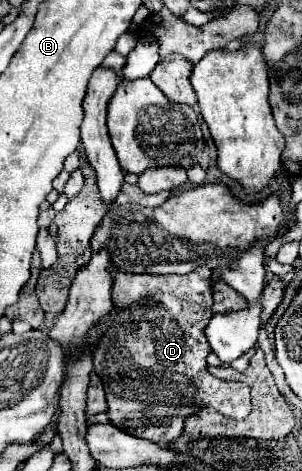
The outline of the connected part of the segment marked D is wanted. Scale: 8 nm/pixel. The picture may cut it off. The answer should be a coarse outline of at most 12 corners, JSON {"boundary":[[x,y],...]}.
{"boundary":[[211,270],[113,274],[93,354],[107,416],[169,444],[199,408],[243,420],[249,386],[207,372]]}

